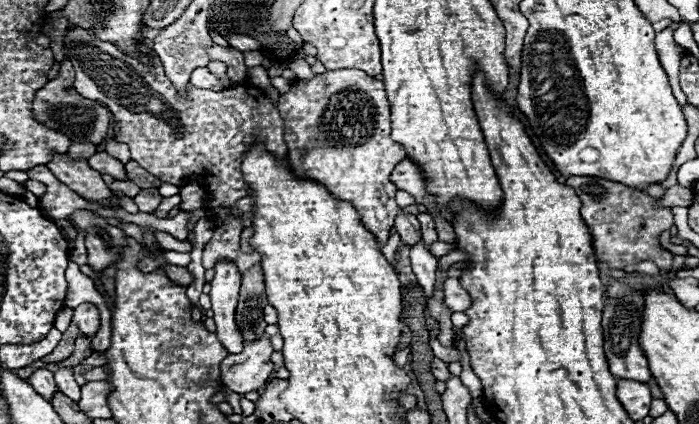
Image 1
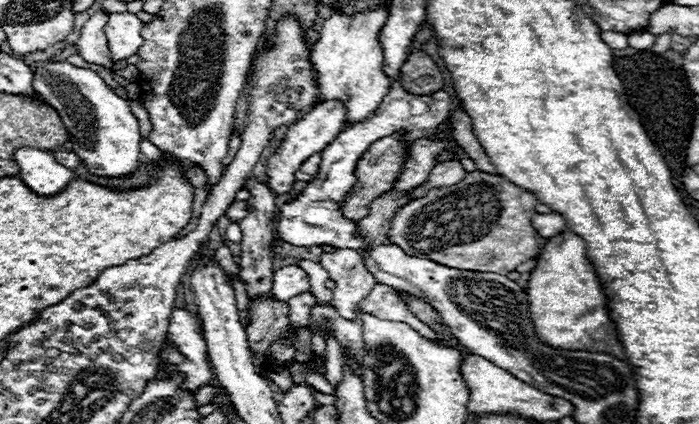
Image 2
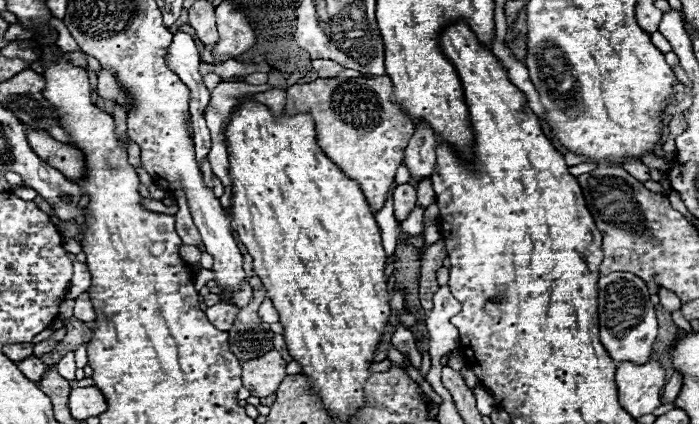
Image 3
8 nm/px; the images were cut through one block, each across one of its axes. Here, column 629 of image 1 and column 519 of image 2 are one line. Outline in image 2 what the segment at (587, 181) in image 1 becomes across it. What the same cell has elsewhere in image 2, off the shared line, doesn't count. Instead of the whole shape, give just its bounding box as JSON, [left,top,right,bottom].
[388,170,540,276]

